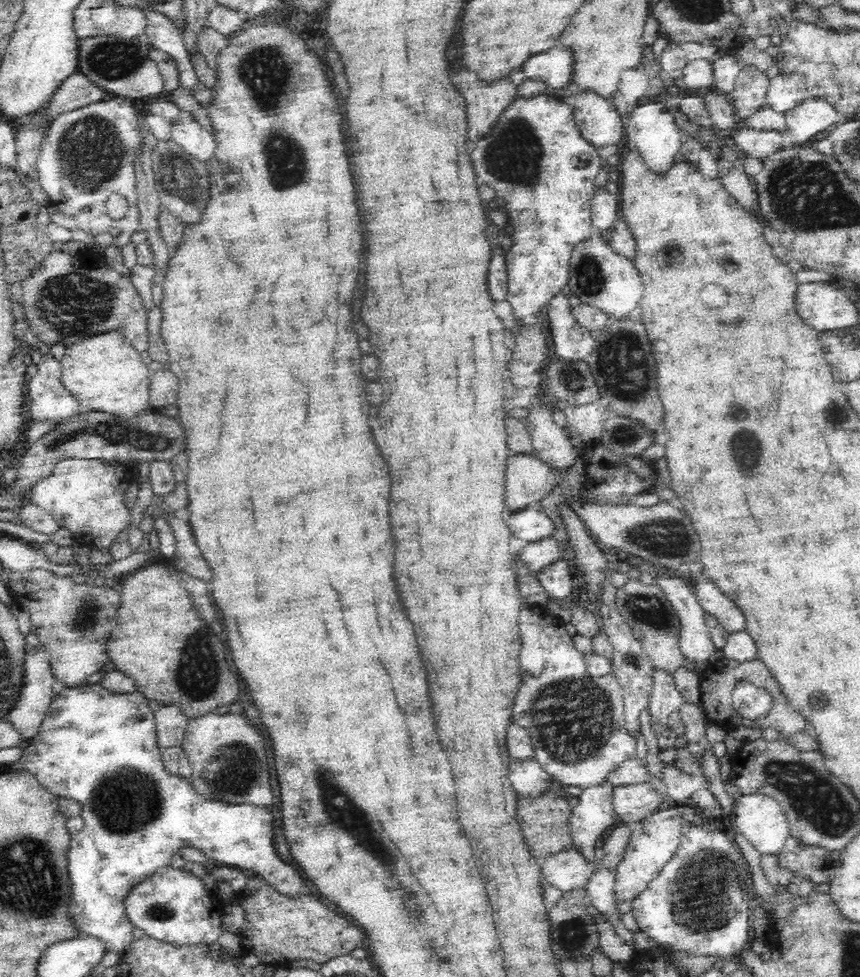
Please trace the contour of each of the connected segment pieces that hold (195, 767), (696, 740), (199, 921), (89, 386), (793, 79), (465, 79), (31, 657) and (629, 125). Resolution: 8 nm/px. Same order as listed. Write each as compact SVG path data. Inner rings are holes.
M214 710L189 719L181 747L191 764L192 774L188 781L204 798L257 807L274 804L276 798L270 790L266 742L258 726L254 726L246 716Z
M684 698L684 702L680 705L679 712L685 724L686 748L696 758L698 764L702 762L704 750L708 744L706 740L706 729L704 711L701 705L694 704L690 700Z
M172 863L158 867L150 876L142 882L134 885L125 900L126 913L135 927L144 930L145 934L172 944L195 945L198 943L217 942L219 936L224 932L221 927L221 916L224 914L222 898L212 891L208 892L202 878L194 876L190 870L185 868L174 868Z
M112 331L102 334L85 336L74 344L69 344L61 359L61 383L74 396L79 404L90 411L107 412L124 418L138 416L148 410L149 404L149 376L146 356L138 353L133 344L120 332Z
M779 74L769 80L767 89L768 107L785 115L810 98L805 79L798 74Z
M458 72L452 78L456 90L466 98L468 150L474 148L488 134L498 118L519 99L518 88L512 82L498 82L494 86L482 84L474 72Z
M41 645L26 654L25 688L20 701L6 716L24 741L38 734L55 694L51 659L52 656Z
M644 97L636 106L625 122L625 141L623 148L636 151L642 157L643 163L654 175L666 176L672 168L680 148L684 144L681 139L680 128L676 126L674 118L666 110L666 104L660 104L657 98Z

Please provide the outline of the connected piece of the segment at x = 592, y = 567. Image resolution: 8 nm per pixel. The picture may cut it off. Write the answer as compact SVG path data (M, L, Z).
M564 501L557 508L569 536L568 544L576 554L576 564L573 567L580 568L586 574L589 594L584 599L596 603L600 596L600 584L608 576L609 561L596 545L595 538L580 519L580 515Z

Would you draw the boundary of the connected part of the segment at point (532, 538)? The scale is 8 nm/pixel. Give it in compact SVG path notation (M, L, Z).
M528 507L520 512L506 515L506 524L512 536L526 542L536 542L555 534L554 524L542 508L534 510Z

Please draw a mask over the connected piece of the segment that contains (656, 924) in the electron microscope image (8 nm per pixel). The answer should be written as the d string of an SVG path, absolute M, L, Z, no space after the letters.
M688 821L683 823L682 831L677 851L649 882L647 889L631 902L631 912L640 930L674 949L716 958L739 954L751 944L748 938L748 912L752 906L746 891L749 884L744 884L751 874L748 874L746 858L740 854L736 842L732 842L723 832L711 832Z

